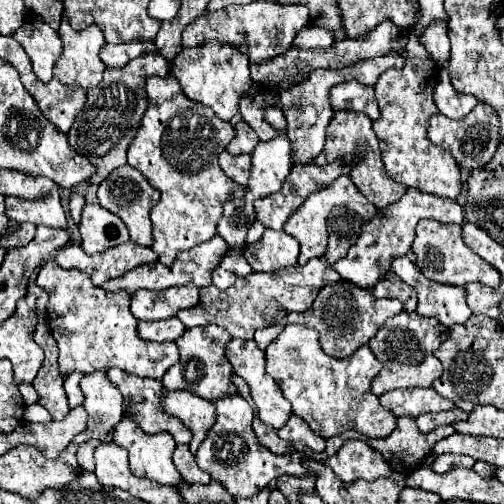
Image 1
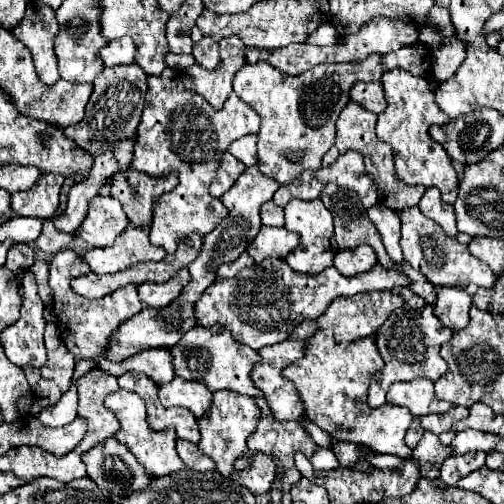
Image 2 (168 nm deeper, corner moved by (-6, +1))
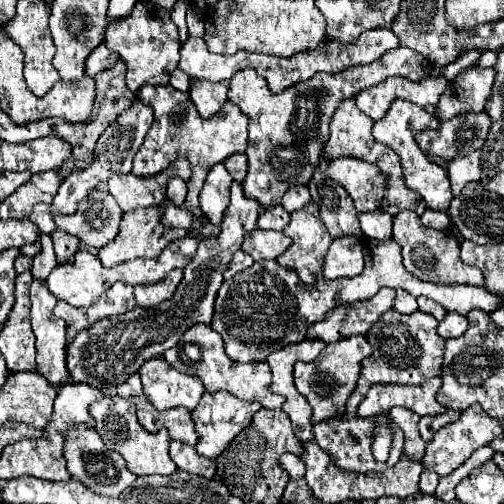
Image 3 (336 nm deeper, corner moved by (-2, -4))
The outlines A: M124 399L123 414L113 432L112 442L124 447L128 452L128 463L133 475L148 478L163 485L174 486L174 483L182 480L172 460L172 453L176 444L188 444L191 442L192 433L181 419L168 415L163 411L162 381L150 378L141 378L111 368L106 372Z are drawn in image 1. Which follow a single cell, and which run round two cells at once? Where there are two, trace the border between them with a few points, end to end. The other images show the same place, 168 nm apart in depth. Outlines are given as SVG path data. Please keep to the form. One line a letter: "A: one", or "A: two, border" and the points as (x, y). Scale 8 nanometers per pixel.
A: two, border (124, 416), (131, 417), (148, 433), (167, 431), (175, 444)

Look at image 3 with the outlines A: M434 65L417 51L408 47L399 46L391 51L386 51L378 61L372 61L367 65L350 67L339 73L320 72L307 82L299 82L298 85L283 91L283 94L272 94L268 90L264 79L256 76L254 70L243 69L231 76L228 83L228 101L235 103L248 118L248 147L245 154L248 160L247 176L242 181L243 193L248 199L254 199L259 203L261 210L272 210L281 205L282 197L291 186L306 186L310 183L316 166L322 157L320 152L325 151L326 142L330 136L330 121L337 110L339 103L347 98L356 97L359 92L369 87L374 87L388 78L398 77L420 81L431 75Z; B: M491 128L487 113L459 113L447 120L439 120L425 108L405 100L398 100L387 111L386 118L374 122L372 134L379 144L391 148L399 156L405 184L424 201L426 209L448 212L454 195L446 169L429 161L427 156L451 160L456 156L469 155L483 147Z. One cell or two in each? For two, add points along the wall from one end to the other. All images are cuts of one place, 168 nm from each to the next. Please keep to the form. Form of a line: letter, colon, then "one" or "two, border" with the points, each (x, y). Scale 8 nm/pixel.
A: one
B: two, border (440, 120), (438, 126), (434, 129), (426, 128), (414, 137), (418, 146), (427, 155)

